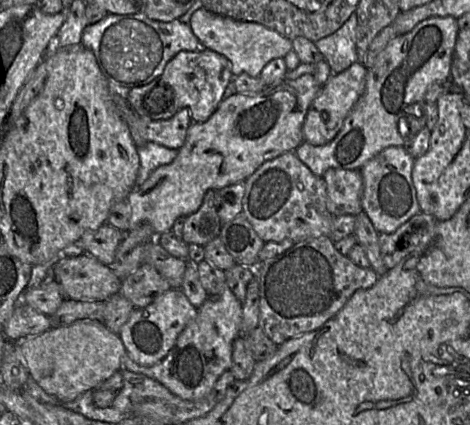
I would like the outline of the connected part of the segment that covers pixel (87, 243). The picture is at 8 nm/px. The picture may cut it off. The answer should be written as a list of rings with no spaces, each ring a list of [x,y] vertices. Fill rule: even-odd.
[[[105,223],[97,230],[85,232],[77,243],[82,253],[95,257],[109,267],[114,262],[116,250],[124,235],[122,231]]]

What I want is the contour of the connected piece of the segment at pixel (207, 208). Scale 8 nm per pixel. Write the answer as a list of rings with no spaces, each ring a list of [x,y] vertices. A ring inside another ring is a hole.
[[[208,190],[199,209],[185,217],[182,240],[188,245],[197,244],[204,247],[219,235],[221,226],[215,190]]]

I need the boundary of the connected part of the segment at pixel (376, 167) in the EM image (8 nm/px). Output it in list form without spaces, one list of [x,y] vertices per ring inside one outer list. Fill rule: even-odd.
[[[390,146],[368,160],[361,168],[363,179],[361,206],[378,233],[392,233],[420,212],[412,182],[415,159],[403,146]]]

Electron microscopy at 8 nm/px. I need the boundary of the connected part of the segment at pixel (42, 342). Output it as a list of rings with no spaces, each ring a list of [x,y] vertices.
[[[81,319],[66,327],[51,328],[36,335],[25,336],[14,341],[25,358],[30,376],[49,395],[62,402],[70,402],[88,390],[95,390],[102,382],[122,368],[124,345],[118,334],[111,332],[103,322]]]

